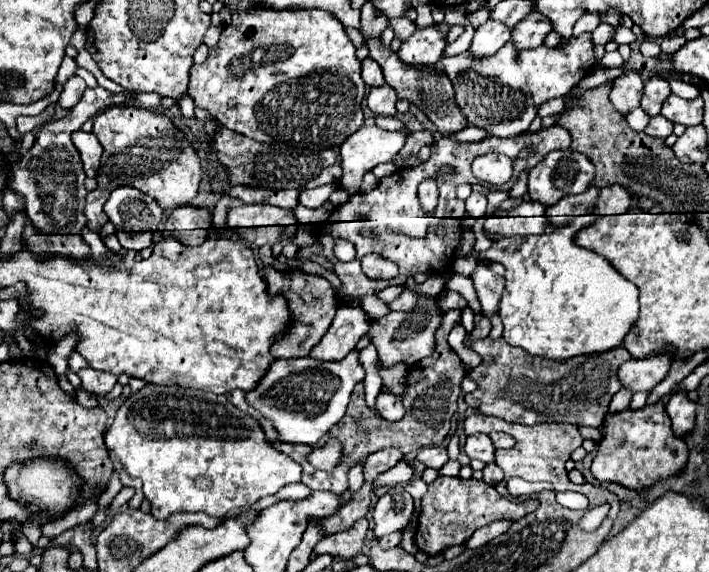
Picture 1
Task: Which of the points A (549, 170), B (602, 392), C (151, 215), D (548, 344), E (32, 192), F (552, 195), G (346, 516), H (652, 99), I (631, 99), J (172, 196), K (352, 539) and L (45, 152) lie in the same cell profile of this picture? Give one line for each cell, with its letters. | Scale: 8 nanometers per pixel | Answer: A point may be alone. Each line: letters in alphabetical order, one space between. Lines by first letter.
A F
B
C
D
E L
G
H
I
J
K

